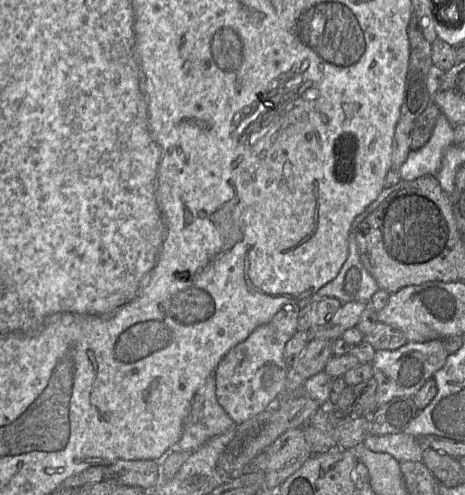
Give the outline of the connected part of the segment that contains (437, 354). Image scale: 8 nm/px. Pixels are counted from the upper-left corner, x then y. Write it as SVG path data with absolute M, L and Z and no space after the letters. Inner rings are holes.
M442 339L407 342L395 350L376 350L371 365L377 381L377 408L397 397L413 397L445 365L448 355Z

